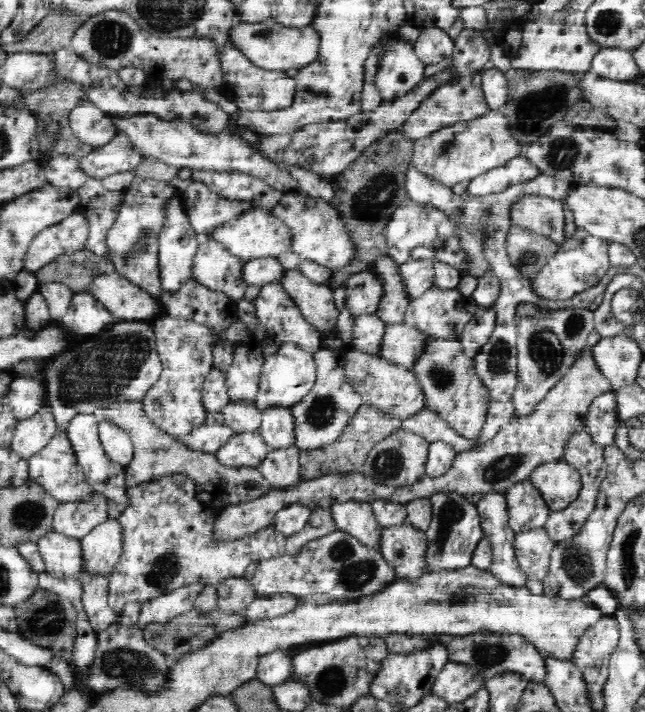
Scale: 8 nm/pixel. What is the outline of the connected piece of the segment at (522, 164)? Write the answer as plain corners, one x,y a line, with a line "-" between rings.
527,156
511,158
504,166
490,170
489,173
468,181
464,197
485,197
488,194
500,194
513,184
534,178
537,168

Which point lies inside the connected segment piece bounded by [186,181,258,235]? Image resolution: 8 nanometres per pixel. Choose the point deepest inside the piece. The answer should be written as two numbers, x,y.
207,208

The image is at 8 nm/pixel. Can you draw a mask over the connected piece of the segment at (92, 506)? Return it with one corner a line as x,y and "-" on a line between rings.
97,493
94,500
84,504
74,504
68,502
58,505
53,512
53,521
51,530
80,540
85,534
88,534
94,526
107,519
104,512
103,500
105,497

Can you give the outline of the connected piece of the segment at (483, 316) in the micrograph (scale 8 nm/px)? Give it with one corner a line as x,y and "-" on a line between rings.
477,310
474,314
472,321
467,325
467,330
459,341
467,358
474,358
480,347
488,342
490,334
492,334
494,320
496,320
496,316
493,314
493,310

